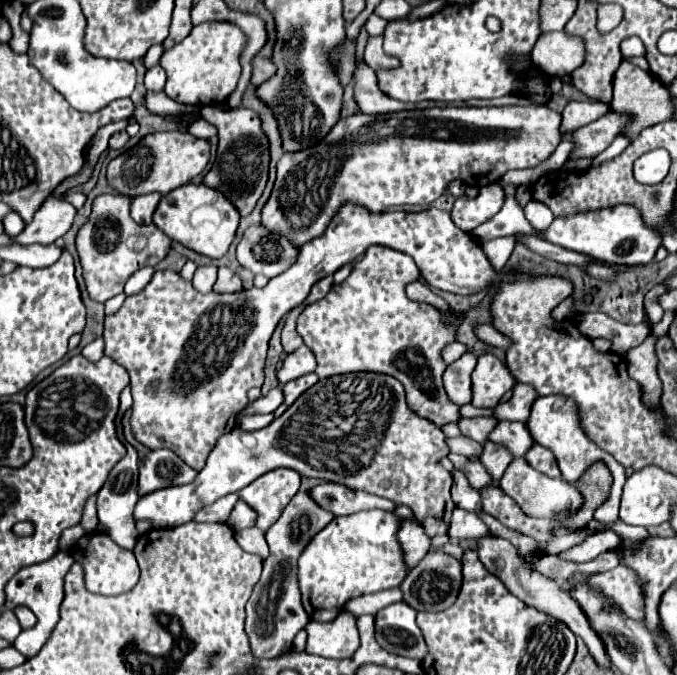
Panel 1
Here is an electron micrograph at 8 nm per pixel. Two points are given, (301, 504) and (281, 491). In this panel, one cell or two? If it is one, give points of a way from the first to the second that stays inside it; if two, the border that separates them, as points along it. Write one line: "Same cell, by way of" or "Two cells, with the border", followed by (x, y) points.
Two cells, with the border (265, 535), (269, 528), (281, 517), (283, 510), (293, 499), (293, 496), (300, 491)

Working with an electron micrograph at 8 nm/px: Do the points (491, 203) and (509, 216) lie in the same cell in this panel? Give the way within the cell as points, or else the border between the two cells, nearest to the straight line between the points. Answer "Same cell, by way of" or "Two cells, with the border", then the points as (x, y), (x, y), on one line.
Two cells, with the border (470, 233), (477, 226), (487, 223), (504, 208), (506, 192), (503, 188)

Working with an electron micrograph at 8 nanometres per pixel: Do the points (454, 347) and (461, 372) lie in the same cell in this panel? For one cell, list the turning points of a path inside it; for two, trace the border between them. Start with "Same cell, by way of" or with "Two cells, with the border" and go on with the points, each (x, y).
Two cells, with the border (446, 365), (452, 364), (453, 362), (455, 362), (455, 360), (458, 360), (464, 353), (466, 353)

